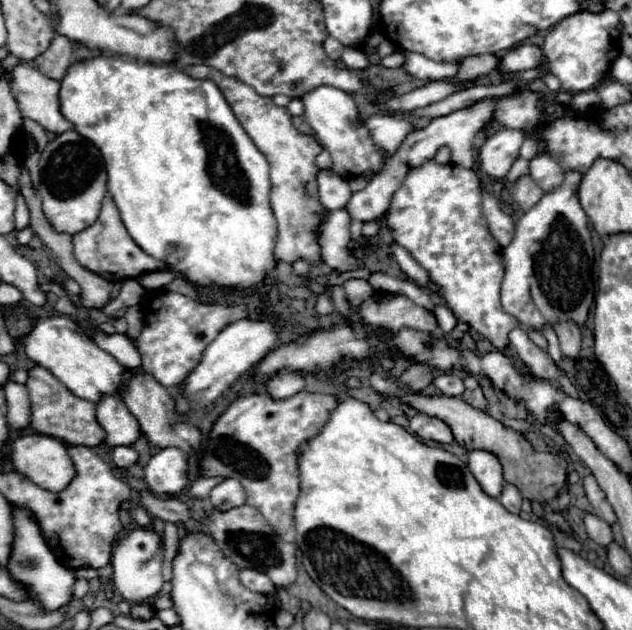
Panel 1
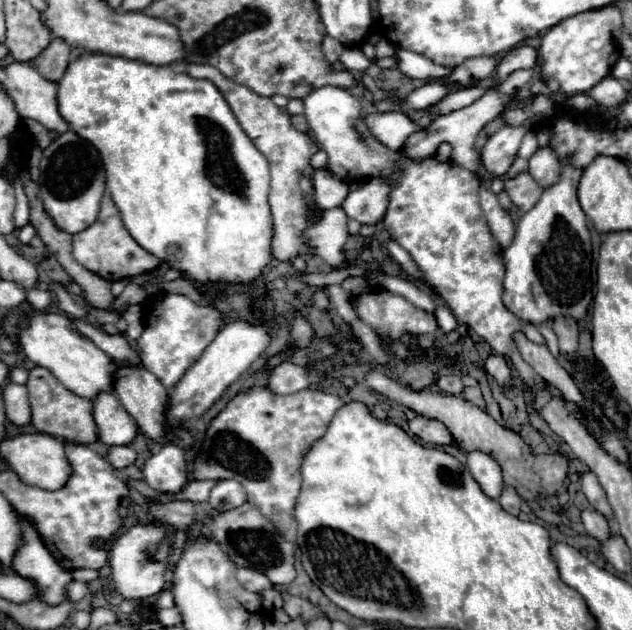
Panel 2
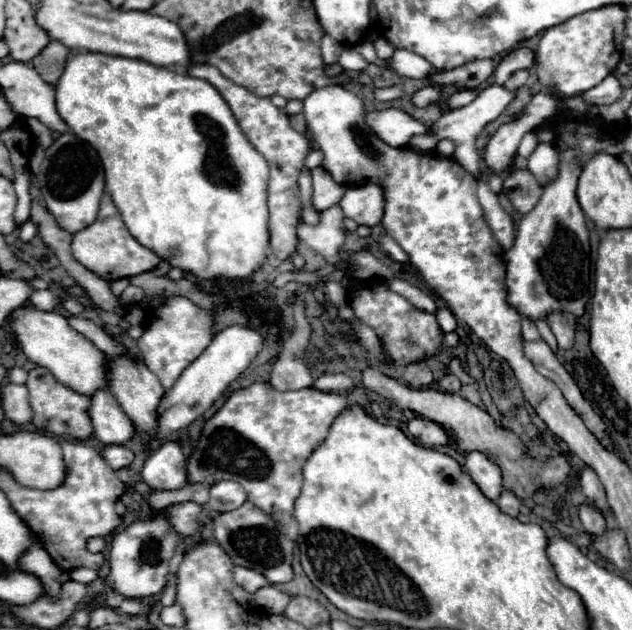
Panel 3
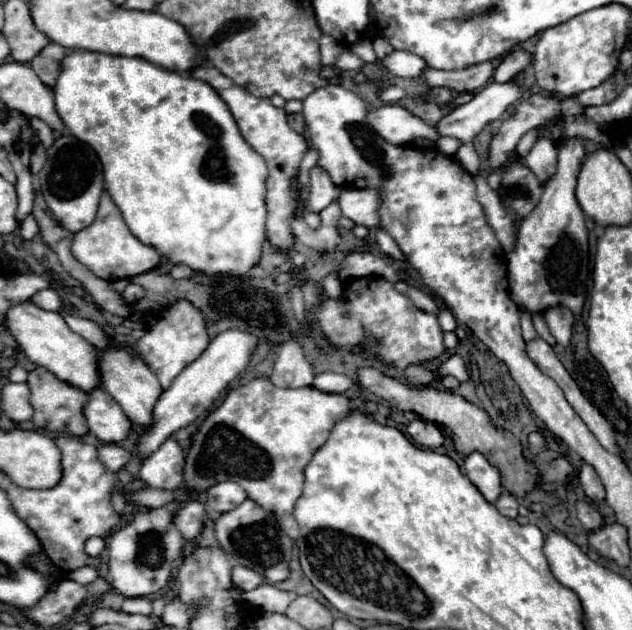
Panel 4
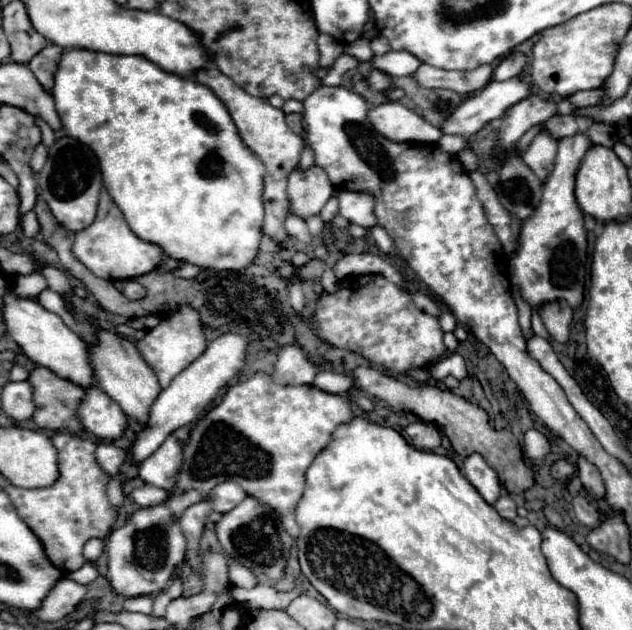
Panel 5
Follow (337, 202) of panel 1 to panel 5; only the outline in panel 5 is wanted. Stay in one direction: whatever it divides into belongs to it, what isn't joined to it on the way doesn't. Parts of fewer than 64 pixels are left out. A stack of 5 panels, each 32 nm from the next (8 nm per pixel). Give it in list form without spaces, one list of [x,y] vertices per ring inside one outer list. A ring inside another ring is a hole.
[[[294,168],[288,176],[288,210],[290,214],[306,220],[320,214],[320,208],[334,192],[336,188],[332,188],[332,182],[322,168]]]

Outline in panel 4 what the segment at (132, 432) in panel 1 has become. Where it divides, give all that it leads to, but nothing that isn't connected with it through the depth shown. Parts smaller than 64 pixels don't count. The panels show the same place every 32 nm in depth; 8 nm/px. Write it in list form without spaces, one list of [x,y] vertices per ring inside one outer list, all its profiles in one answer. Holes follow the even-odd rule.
[[[102,388],[88,392],[88,402],[82,408],[88,430],[102,442],[120,442],[128,436],[130,420],[122,412],[120,404],[108,396]]]

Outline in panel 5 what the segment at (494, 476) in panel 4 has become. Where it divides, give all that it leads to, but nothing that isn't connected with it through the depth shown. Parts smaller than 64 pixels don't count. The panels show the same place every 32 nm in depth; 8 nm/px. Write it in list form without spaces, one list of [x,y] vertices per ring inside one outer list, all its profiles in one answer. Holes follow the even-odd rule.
[[[472,454],[464,462],[464,476],[468,482],[480,492],[480,496],[488,502],[494,504],[502,492],[500,480],[496,472],[486,464],[486,460],[480,454]]]

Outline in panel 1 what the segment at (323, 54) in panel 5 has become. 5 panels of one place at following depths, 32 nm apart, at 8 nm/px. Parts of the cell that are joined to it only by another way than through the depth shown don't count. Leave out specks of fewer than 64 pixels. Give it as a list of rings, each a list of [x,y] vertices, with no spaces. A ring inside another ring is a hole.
[[[330,36],[324,40],[324,50],[326,50],[326,54],[328,54],[328,58],[330,60],[338,60],[340,56],[342,56],[342,52],[344,52],[344,46],[338,42],[338,40],[332,40]]]

